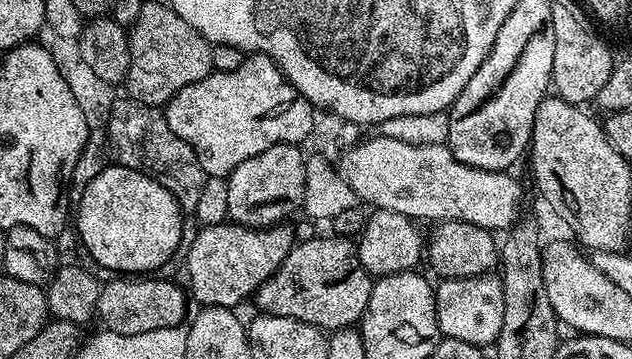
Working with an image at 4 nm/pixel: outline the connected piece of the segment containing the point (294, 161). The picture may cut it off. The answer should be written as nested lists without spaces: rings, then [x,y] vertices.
[[[275,144],[251,160],[243,160],[227,178],[227,208],[229,218],[238,226],[264,228],[289,220],[302,209],[305,200],[305,160],[297,144]]]

